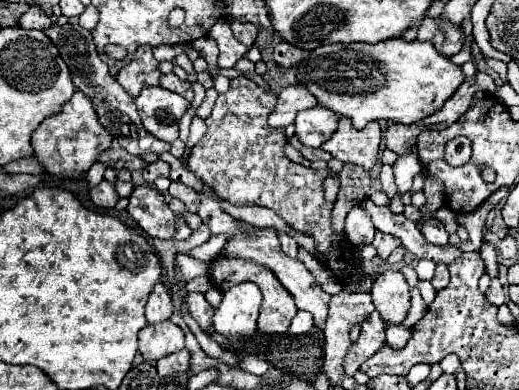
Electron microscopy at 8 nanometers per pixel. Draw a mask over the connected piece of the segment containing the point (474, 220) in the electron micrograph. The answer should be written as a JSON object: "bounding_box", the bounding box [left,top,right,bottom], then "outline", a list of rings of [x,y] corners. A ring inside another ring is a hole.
{"bounding_box":[457,205,487,251],"outline":[[[481,205],[479,209],[475,209],[475,211],[471,211],[471,213],[465,213],[465,215],[459,213],[459,215],[457,215],[459,225],[465,225],[465,227],[467,227],[467,231],[469,231],[469,239],[471,239],[471,243],[475,243],[477,251],[479,251],[481,241],[483,241],[483,233],[481,233],[481,229],[483,229],[485,219],[487,219],[485,205]]]}

